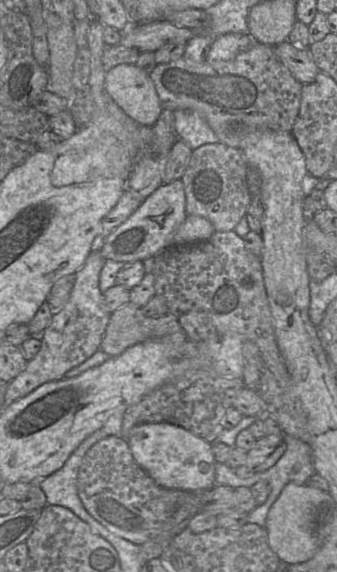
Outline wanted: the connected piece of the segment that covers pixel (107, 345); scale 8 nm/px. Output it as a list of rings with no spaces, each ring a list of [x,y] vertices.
[[[128,302],[111,314],[100,345],[103,352],[114,357],[148,339],[184,331],[179,317],[169,312],[160,317],[147,317],[141,308]]]

